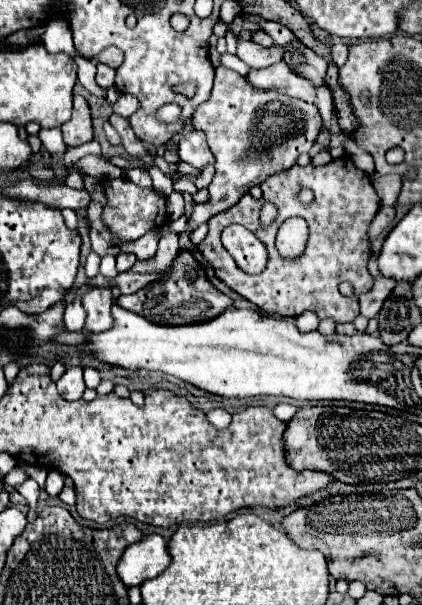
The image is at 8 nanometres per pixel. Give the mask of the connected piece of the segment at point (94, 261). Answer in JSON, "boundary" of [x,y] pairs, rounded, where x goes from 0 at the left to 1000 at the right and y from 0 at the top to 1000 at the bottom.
{"boundary":[[[213,413],[213,420],[204,423],[204,436],[199,436],[204,456],[209,456],[209,460],[227,456],[227,453],[232,453],[232,440],[237,440],[237,423],[232,423],[223,413]]]}

